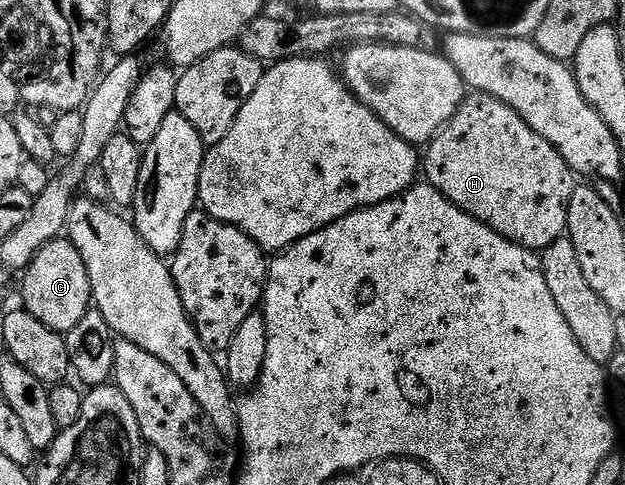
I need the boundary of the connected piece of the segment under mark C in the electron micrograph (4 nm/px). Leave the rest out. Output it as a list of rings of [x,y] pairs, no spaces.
[[[58,237],[50,241],[29,262],[23,278],[25,280],[21,283],[21,295],[25,298],[24,310],[39,317],[39,321],[43,321],[43,325],[47,325],[52,331],[66,333],[87,316],[93,303],[91,281],[87,277],[87,265],[83,265],[83,257],[79,257],[75,245],[68,238]]]

